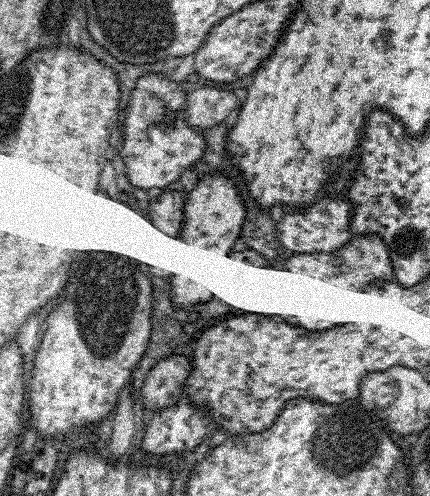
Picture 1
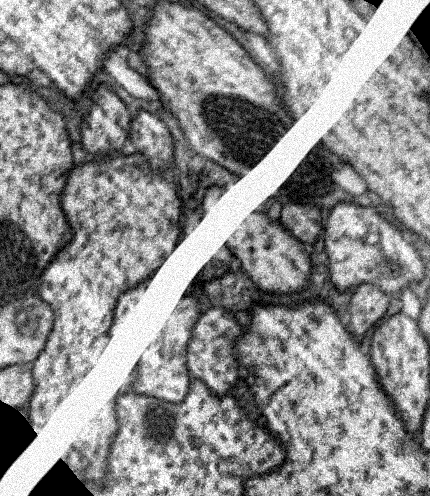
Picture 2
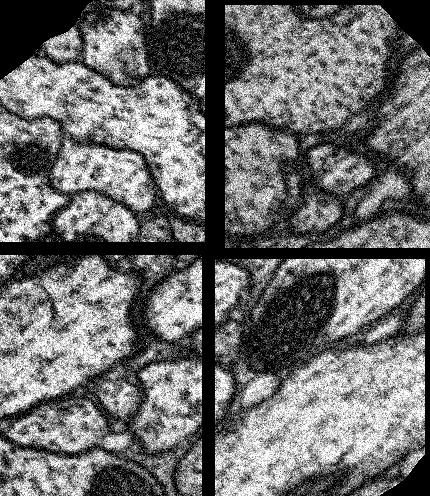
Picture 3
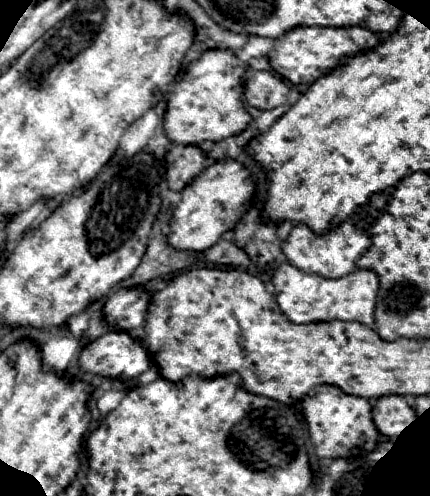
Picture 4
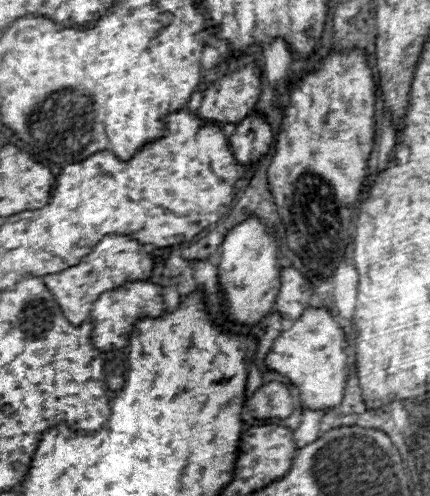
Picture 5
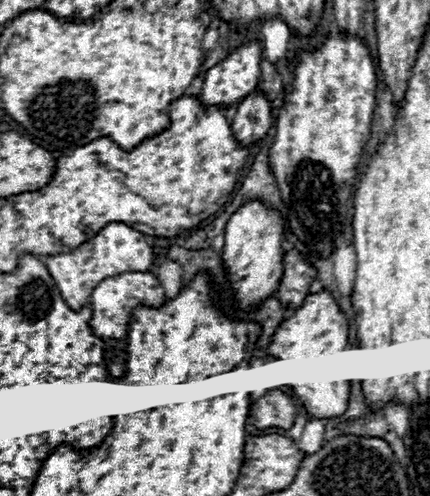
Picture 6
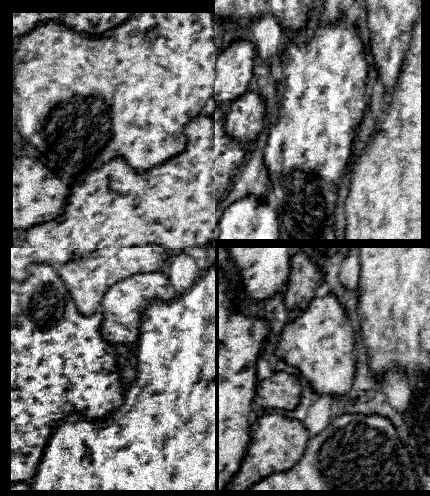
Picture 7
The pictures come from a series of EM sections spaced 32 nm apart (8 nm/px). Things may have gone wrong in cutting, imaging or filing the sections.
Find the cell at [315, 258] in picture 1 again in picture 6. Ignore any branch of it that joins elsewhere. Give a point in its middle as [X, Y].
[120, 249]

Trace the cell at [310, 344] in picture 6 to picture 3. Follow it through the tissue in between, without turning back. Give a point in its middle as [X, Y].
[179, 397]

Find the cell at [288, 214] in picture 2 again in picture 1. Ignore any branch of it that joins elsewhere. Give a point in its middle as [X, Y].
[166, 216]

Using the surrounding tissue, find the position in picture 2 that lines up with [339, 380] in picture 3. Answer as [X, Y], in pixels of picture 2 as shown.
[309, 83]

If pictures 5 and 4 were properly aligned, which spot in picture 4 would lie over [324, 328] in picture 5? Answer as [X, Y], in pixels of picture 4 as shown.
[176, 119]

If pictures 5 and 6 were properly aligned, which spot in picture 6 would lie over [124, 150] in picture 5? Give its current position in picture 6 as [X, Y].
[124, 140]

